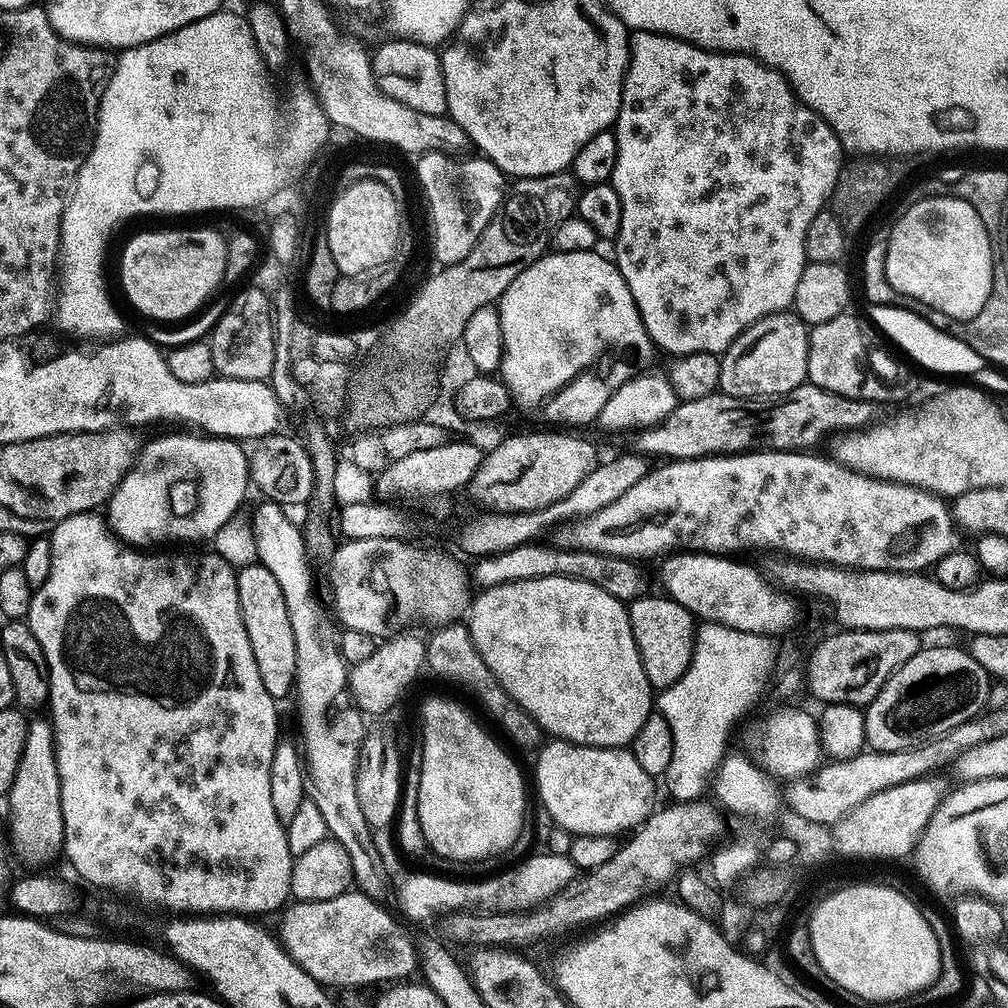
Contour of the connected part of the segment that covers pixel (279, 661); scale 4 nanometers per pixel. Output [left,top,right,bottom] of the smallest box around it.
[236,562,296,702]

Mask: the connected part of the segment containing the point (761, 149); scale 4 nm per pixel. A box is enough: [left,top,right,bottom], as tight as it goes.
[610,31,842,358]

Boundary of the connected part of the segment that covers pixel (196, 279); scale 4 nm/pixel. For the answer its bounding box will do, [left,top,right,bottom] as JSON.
[120,228,226,320]

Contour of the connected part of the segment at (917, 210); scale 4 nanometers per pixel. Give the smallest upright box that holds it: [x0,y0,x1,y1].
[886,194,992,320]

